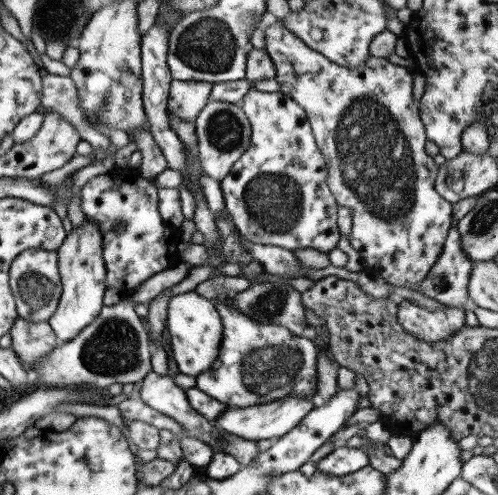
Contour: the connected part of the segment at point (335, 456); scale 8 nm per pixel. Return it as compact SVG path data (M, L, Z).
M338 447L314 465L330 476L344 476L368 466L369 458L362 448Z

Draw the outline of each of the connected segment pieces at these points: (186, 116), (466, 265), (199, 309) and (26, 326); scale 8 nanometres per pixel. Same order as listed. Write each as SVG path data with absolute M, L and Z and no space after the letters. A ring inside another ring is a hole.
M172 80L167 101L167 114L192 123L208 105L212 82Z
M456 227L449 230L442 254L417 286L417 291L442 304L466 310L473 262L463 251L459 236Z
M195 290L173 296L169 300L167 310L167 328L170 333L170 344L174 351L174 358L180 373L188 376L206 374L218 358L220 343L223 339L223 322L211 299L200 296Z
M19 316L9 333L12 337L11 349L16 352L26 371L33 368L40 359L44 359L48 353L54 351L54 348L60 344L49 322L28 322Z

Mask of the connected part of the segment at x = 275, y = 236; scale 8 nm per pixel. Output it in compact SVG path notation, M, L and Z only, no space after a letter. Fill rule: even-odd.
M250 88L242 103L245 116L251 122L250 147L234 163L232 170L220 181L228 214L248 242L279 246L290 250L315 248L328 253L341 241L338 228L338 205L327 186L324 155L317 148L305 111L282 91L262 92Z

